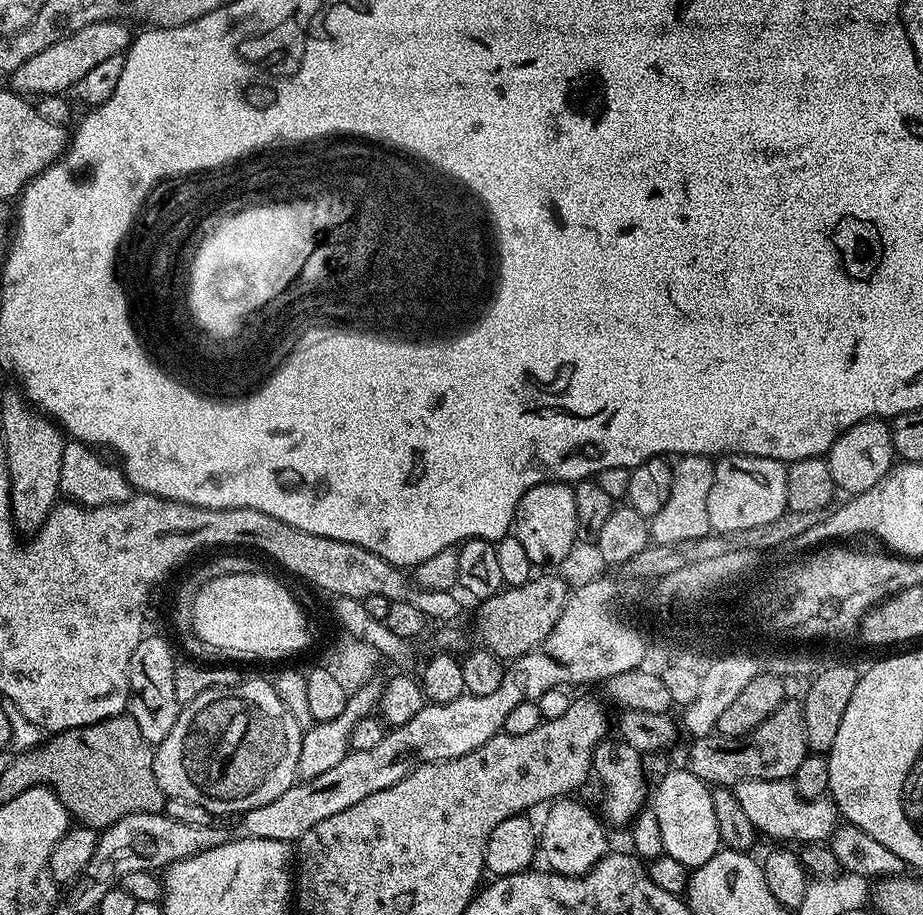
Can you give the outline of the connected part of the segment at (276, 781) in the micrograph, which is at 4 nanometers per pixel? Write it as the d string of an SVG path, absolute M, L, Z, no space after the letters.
M245 679L243 682L235 684L232 688L206 690L206 694L198 694L198 698L194 698L190 703L181 707L178 718L174 722L174 730L170 730L170 734L166 734L166 738L161 744L155 745L152 753L154 778L164 792L165 797L186 798L186 802L194 802L198 806L206 806L206 810L213 814L219 814L219 812L243 814L249 812L251 808L266 806L266 802L274 802L274 798L278 798L278 794L286 794L286 790L290 790L292 785L297 783L298 754L302 754L304 732L298 726L298 722L294 722L294 714L290 714L290 710L286 710L282 698L278 698L275 687L269 681L267 684L264 680L247 680Z

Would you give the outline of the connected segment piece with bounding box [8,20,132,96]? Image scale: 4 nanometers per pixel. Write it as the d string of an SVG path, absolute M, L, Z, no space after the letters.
M121 21L98 22L78 30L70 38L56 42L47 50L27 59L26 62L9 75L11 87L24 96L61 95L75 87L83 75L94 70L103 59L121 55L127 51L132 41L132 33Z

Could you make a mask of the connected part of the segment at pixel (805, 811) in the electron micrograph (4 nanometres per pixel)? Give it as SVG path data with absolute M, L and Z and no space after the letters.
M755 780L736 785L735 794L742 811L750 818L757 833L773 836L776 842L804 840L824 842L838 827L838 813L831 799L807 800L800 796L792 780Z

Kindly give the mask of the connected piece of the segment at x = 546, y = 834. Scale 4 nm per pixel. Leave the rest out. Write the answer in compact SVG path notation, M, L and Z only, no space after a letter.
M561 798L547 809L544 825L541 823L538 828L538 852L542 860L544 856L548 863L545 865L551 871L563 876L585 876L603 856L608 855L610 845L601 817L597 813L596 817L586 805L572 799L576 798Z

